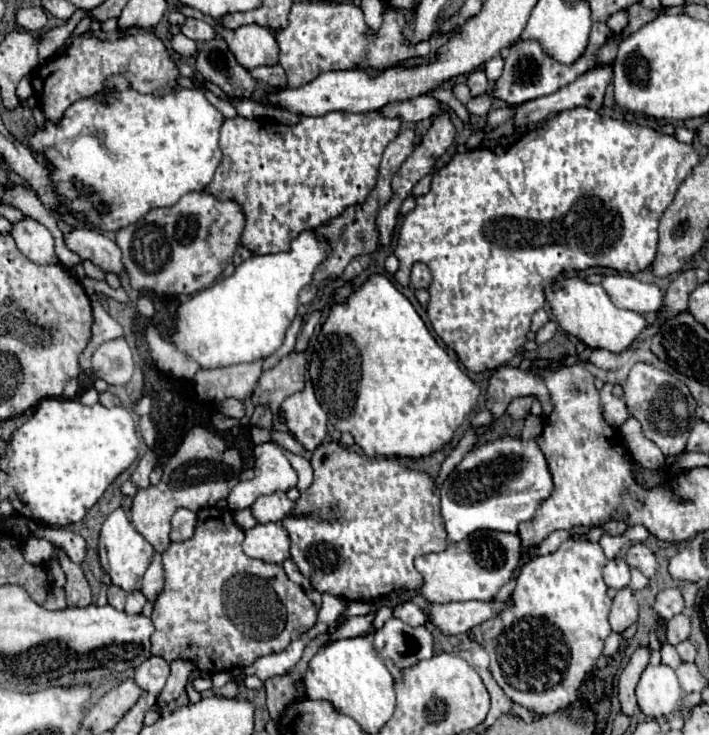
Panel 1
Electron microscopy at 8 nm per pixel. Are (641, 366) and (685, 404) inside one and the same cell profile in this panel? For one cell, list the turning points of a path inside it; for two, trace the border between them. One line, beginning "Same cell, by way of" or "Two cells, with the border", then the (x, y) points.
Same cell, by way of (667, 385)

